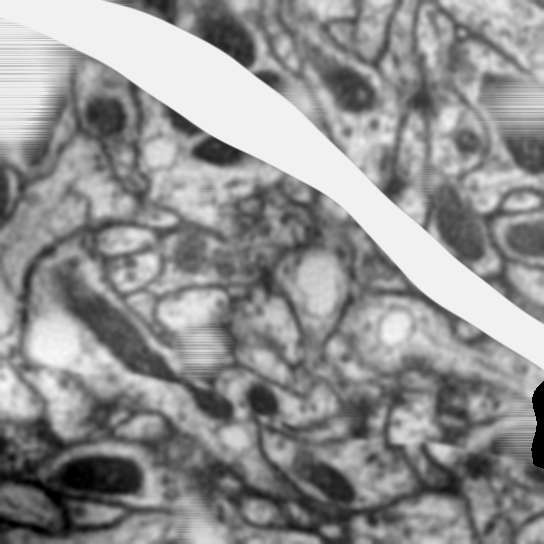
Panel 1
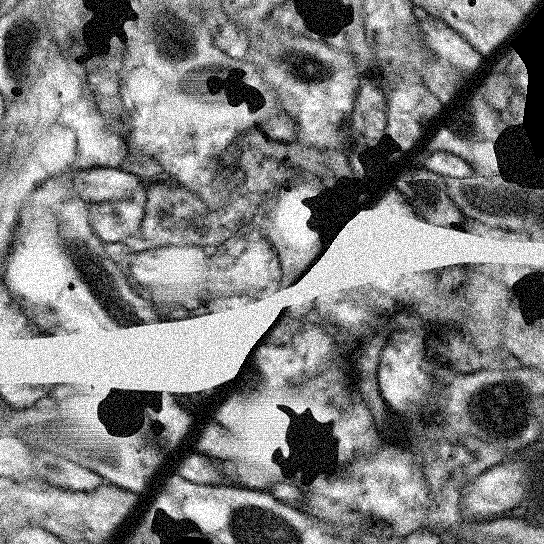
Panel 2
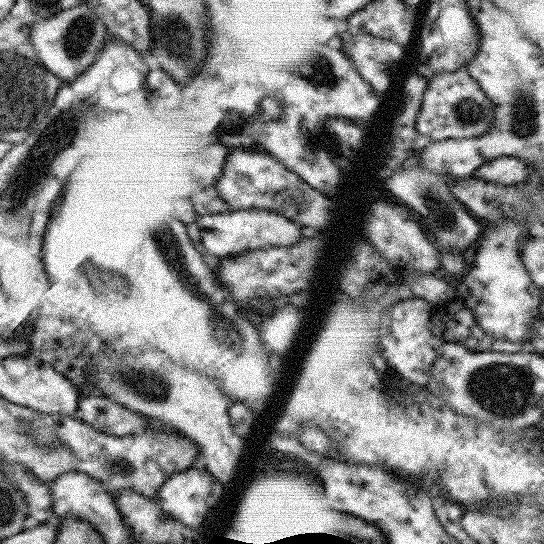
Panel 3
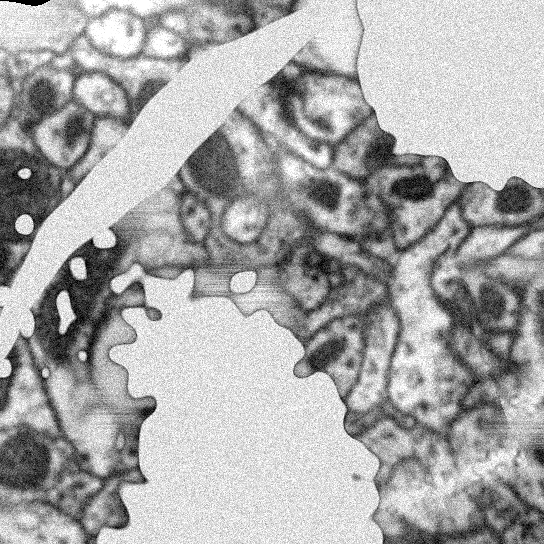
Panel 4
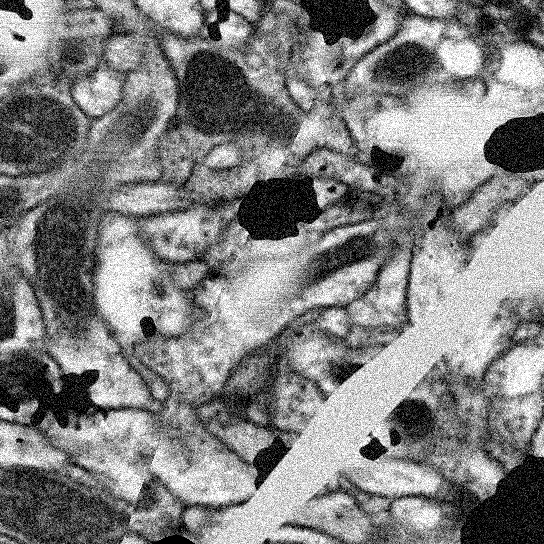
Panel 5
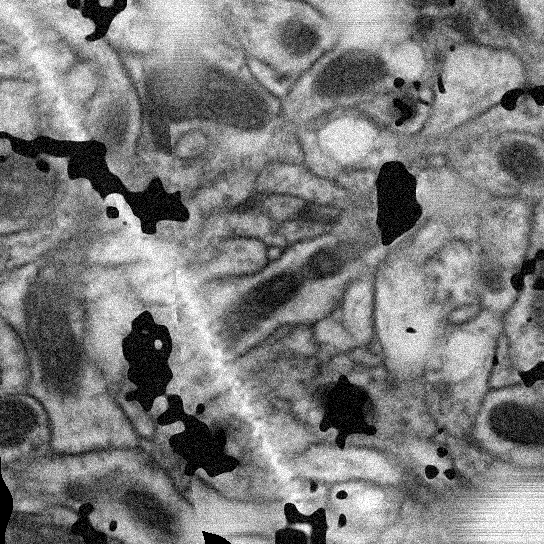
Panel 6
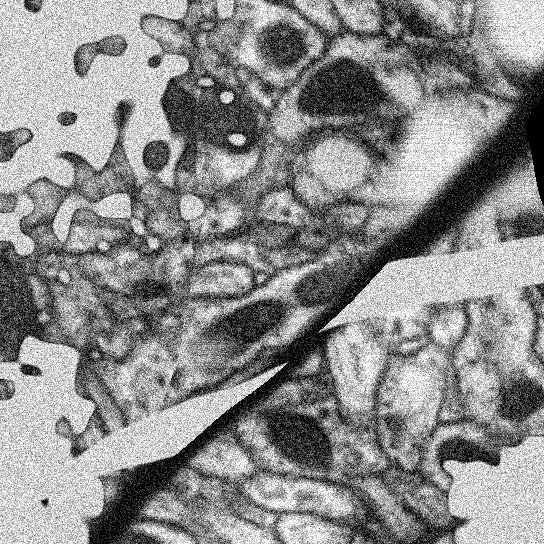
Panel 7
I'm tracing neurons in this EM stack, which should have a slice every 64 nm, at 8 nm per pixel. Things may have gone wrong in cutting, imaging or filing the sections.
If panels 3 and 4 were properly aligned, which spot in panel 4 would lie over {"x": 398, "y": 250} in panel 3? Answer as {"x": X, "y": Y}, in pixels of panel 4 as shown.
{"x": 471, "y": 367}

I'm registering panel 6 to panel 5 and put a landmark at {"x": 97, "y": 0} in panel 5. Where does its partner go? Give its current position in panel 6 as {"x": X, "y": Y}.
{"x": 62, "y": 29}

